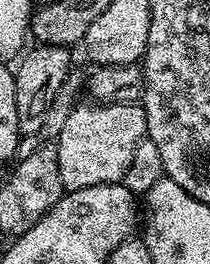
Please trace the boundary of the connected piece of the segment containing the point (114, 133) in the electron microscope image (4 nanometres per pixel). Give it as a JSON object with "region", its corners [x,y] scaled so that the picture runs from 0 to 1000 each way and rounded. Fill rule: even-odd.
{"region":[[[652,390],[438,402],[352,405],[319,473],[262,530],[281,580],[281,670],[314,723],[581,689],[605,625],[624,625],[624,595],[643,595],[662,534],[700,511],[690,413]]]}

